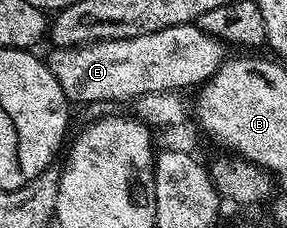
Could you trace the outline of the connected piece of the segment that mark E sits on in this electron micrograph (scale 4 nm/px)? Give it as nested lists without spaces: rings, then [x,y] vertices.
[[[197,23],[184,26],[168,26],[168,30],[156,30],[152,34],[144,34],[136,38],[123,40],[104,40],[100,43],[82,45],[79,48],[54,48],[48,63],[56,82],[60,82],[60,90],[64,90],[71,105],[78,104],[122,104],[133,102],[142,95],[158,91],[173,92],[175,90],[197,89],[212,79],[216,70],[228,59],[227,45],[214,36],[200,30]]]

